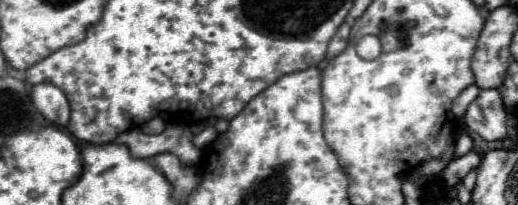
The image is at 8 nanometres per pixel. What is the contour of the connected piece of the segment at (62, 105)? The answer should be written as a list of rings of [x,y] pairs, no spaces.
[[[38,84],[32,88],[32,102],[36,110],[58,128],[66,128],[70,122],[70,102],[66,94],[54,84]]]

